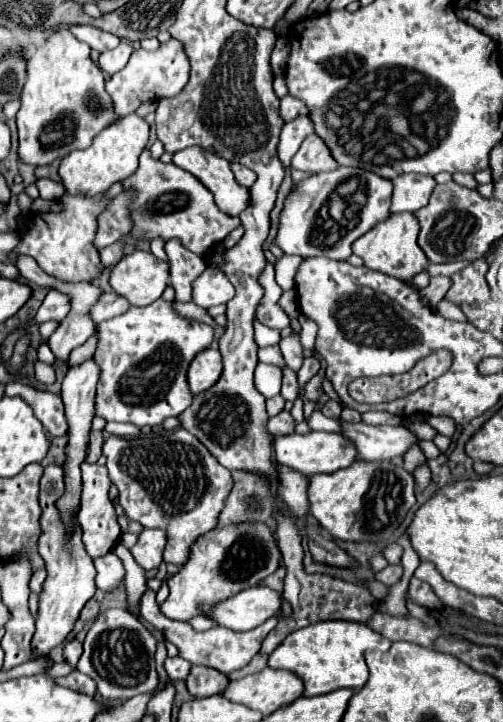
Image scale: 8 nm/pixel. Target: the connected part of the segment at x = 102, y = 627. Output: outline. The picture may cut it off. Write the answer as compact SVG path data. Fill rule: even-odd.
M112 608L102 612L88 630L84 640L84 654L76 668L96 682L98 694L106 702L128 700L136 694L150 692L158 686L154 652L156 638L152 636L152 632L128 610Z

